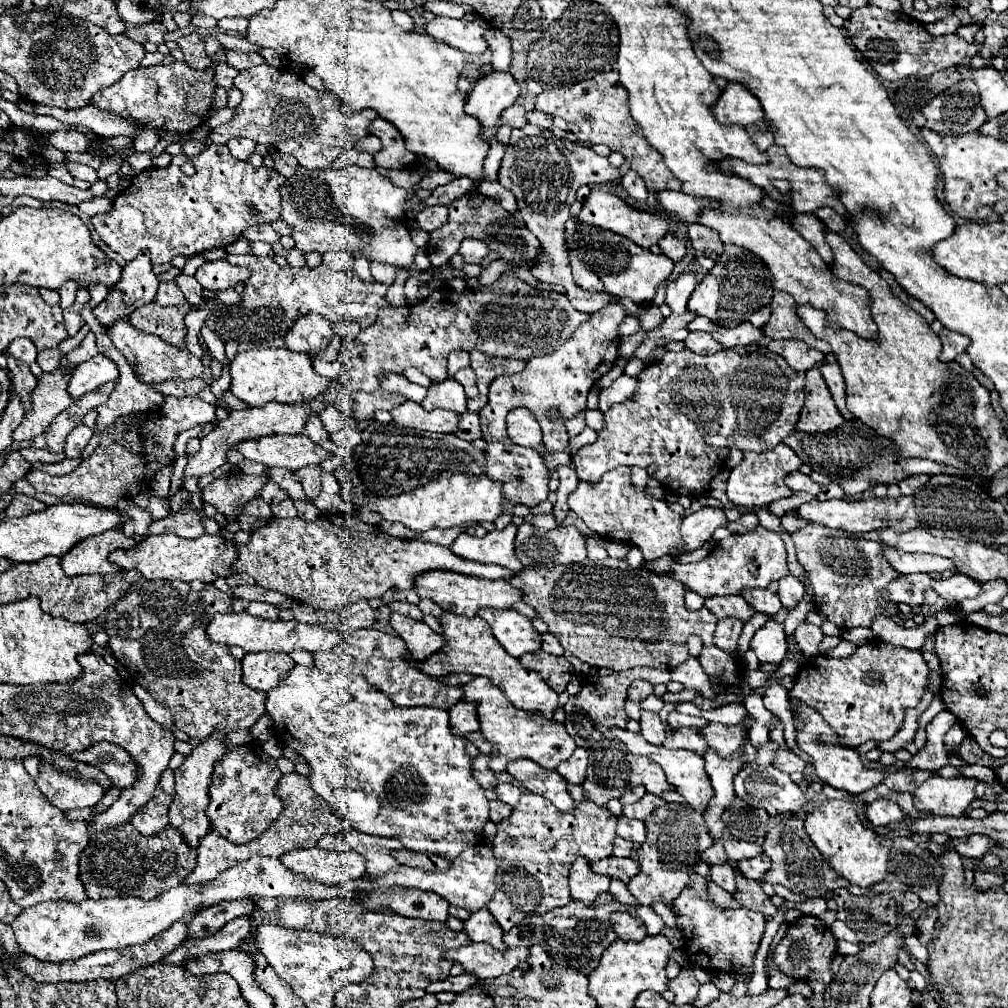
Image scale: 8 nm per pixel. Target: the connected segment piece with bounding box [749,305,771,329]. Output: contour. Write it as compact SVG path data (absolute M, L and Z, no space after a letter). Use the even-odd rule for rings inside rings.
M765 305L763 309L759 309L759 311L755 311L751 317L749 317L749 321L755 325L755 327L763 327L767 321L769 321L769 315L771 315L771 307L769 305Z

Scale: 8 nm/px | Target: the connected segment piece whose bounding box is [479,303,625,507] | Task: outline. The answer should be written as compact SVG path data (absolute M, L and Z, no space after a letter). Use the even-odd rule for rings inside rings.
M611 303L605 309L593 313L589 321L581 323L579 331L575 331L573 337L567 339L565 345L559 347L557 351L541 355L541 357L533 357L533 359L529 359L527 367L521 373L503 375L493 381L489 395L487 395L489 405L485 405L479 411L481 435L489 443L489 447L485 449L485 465L487 465L485 473L489 479L503 483L503 497L509 503L513 503L513 505L521 503L527 507L535 507L541 501L545 501L549 469L545 467L543 457L537 451L519 447L509 439L507 427L505 427L507 413L517 407L529 409L541 425L543 443L545 443L547 451L569 451L571 437L563 423L585 409L587 393L613 367L613 363L617 359L617 349L619 349L617 327L623 319L625 319L625 309L621 305ZM549 407L561 409L559 421L549 421L545 417L545 411Z

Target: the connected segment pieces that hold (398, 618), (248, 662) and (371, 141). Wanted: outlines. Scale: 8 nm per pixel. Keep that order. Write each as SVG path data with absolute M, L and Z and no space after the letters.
M393 613L389 623L395 629L395 633L405 641L407 651L415 661L425 661L429 655L437 653L445 645L443 635L435 633L423 621L413 621L405 615Z
M247 653L241 661L243 683L257 691L273 689L293 669L293 659L285 653Z
M367 135L367 137L359 139L359 143L355 143L355 149L375 155L375 153L381 149L381 141L379 141L375 135Z

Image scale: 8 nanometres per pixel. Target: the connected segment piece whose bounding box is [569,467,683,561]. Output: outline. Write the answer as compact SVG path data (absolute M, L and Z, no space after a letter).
M629 467L607 471L599 483L589 485L587 481L579 481L577 489L569 495L569 509L575 511L585 525L599 535L639 547L645 561L667 555L671 545L675 545L675 549L679 547L679 525L683 517L671 511L665 499L655 499L645 489L635 489Z

